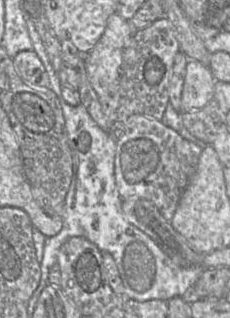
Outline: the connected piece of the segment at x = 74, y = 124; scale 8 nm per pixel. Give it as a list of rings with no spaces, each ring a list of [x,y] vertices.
[[[26,20],[33,51],[42,61],[50,79],[50,89],[57,95],[65,118],[70,149],[75,157],[75,178],[65,200],[60,232],[46,238],[43,257],[40,261],[41,277],[35,290],[44,289],[49,282],[50,269],[56,264],[60,247],[71,237],[84,237],[101,251],[112,255],[125,288],[122,298],[140,302],[149,300],[168,301],[171,298],[187,295],[206,269],[203,266],[181,267],[165,255],[155,241],[146,233],[132,225],[122,211],[122,197],[119,194],[114,176],[116,141],[90,116],[87,109],[67,103],[61,94],[62,84],[49,59],[48,53],[35,24]]]

